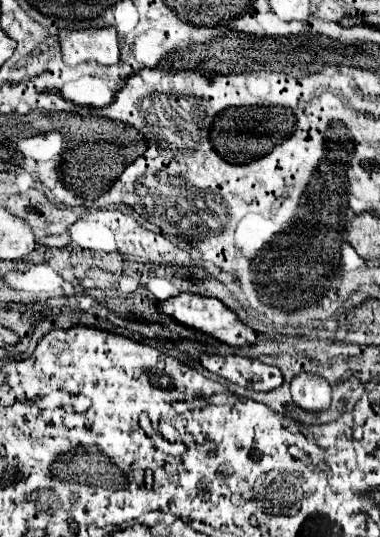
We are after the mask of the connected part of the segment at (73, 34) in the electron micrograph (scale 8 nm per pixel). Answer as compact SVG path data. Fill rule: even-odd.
M113 27L95 29L95 31L59 31L61 55L63 61L71 67L79 63L101 63L113 65L119 63L117 35Z

